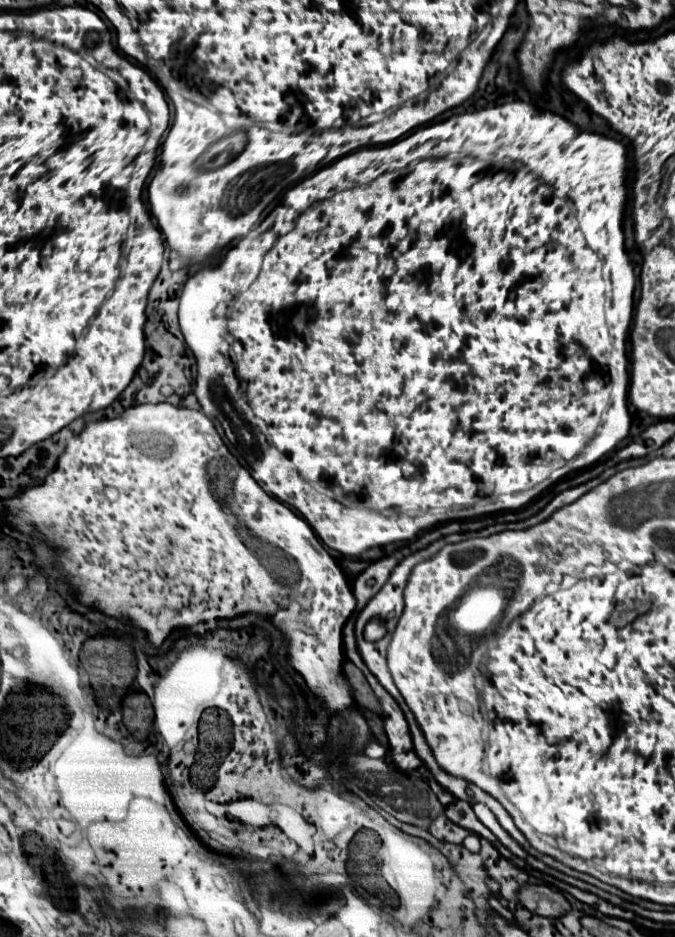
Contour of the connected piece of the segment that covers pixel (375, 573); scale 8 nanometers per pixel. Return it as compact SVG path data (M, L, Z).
M399 553L377 559L353 581L353 595L357 599L357 611L361 611L367 605L367 601L385 585L385 581L389 579L389 573L399 563L399 559L401 559Z

